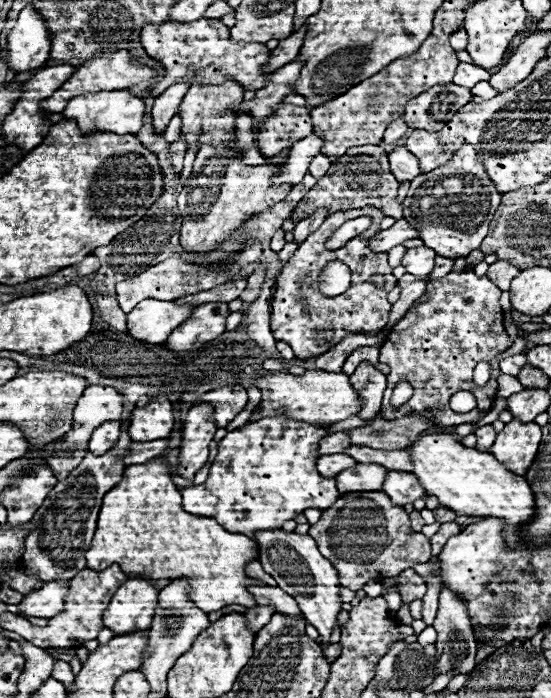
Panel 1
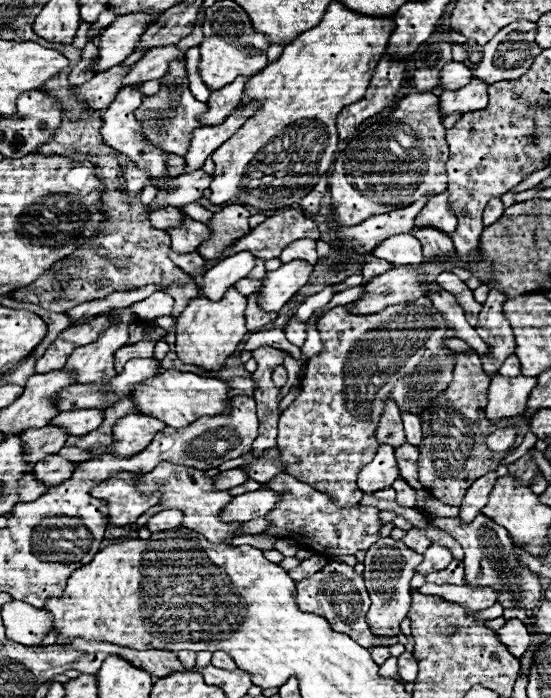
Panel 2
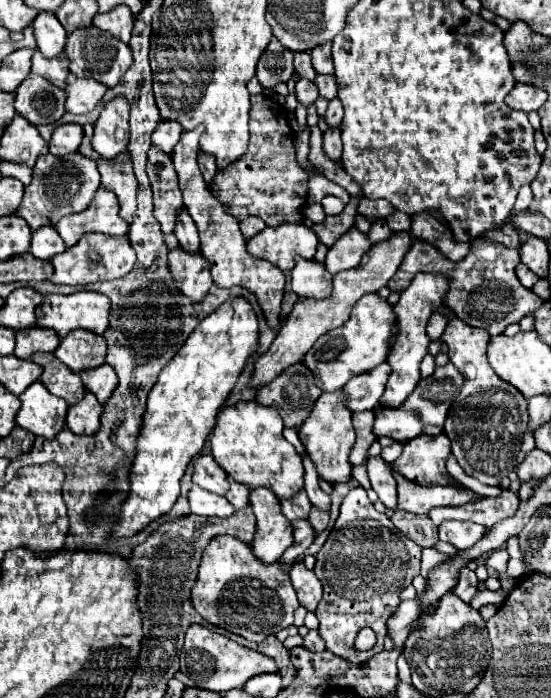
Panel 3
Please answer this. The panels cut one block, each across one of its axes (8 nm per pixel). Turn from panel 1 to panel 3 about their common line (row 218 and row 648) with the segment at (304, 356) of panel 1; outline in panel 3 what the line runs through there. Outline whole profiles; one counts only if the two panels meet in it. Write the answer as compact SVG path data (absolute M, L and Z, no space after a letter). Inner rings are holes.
M362 486L350 490L326 544L316 554L314 568L324 586L324 598L316 608L316 616L320 620L318 634L326 642L328 652L348 664L368 662L382 652L386 622L400 604L400 590L410 586L412 578L420 574L420 556L422 548L398 532L390 518L374 508ZM366 626L376 632L376 646L366 652L354 652L354 638Z

